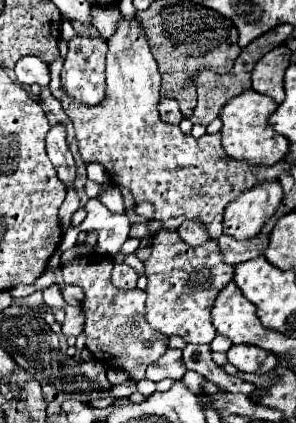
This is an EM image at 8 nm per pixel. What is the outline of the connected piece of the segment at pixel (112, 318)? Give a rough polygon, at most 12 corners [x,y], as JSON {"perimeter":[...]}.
{"perimeter":[[113,260],[61,266],[85,292],[87,350],[135,382],[167,350],[145,292],[111,284]]}

